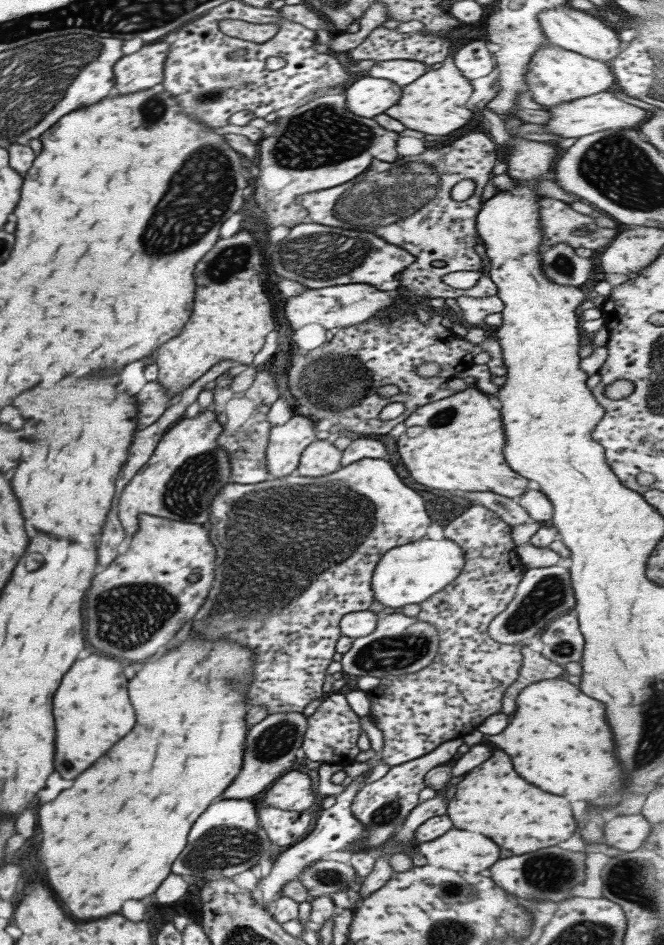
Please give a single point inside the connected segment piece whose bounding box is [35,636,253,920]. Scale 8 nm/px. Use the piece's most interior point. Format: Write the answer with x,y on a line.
112,836

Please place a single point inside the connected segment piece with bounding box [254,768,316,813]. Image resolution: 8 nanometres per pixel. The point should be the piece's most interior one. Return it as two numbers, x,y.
291,792

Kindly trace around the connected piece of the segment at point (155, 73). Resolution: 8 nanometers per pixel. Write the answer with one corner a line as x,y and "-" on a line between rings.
169,40
144,43
133,54
122,56
113,65
114,88
119,96
141,92
159,84
163,78
163,61

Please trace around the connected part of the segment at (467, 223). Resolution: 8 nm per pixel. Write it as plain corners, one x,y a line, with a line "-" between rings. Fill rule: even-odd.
470,132
457,139
452,139
451,144
431,146
421,154
403,157
403,164
377,164
377,168
369,168
369,172
361,172
361,176
348,180
343,184
321,190
297,195
297,204
305,208
311,223
322,224
335,228
355,228
371,230
375,236
381,237
387,244
402,248
413,256
413,262
397,275
399,286
394,290
403,296
423,296
431,298
454,298
467,295
481,298
497,294
496,286
488,278
479,278
475,285
462,291
449,287
441,281
441,276
457,270
481,271
483,258
473,251
474,244
482,244
477,231
475,231
475,216
483,204
481,191
488,181
491,168
498,161
497,146
483,132
-
471,179
475,181
475,192
467,198
457,202
451,200
451,187
459,180

